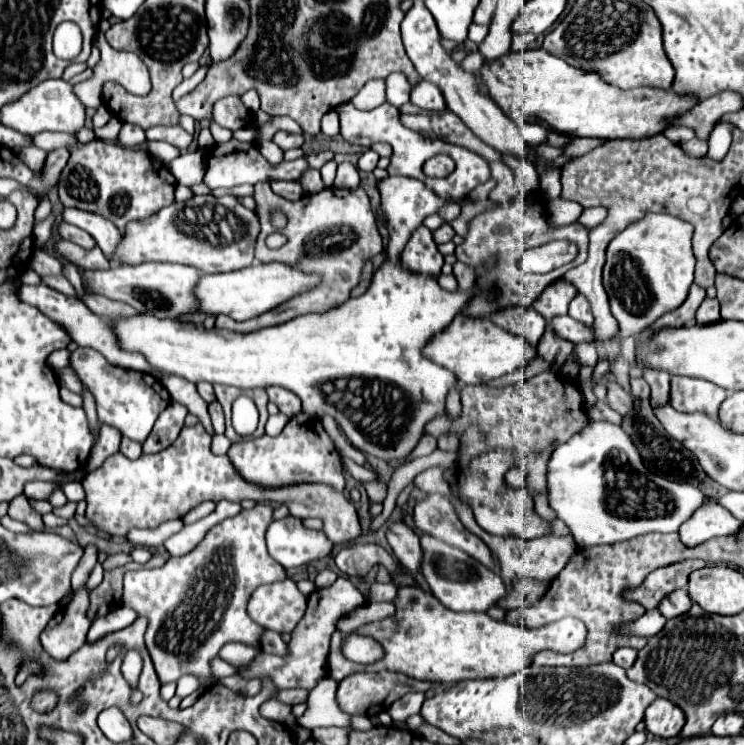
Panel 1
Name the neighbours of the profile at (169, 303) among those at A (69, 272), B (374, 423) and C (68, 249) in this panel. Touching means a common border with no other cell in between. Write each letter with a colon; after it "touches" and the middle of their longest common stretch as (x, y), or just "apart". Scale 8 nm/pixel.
A: touches (82, 281)
B: touches (157, 316)
C: touches (96, 269)

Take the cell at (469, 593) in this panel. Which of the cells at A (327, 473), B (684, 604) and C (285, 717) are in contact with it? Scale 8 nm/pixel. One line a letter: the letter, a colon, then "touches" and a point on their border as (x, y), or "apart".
A: apart
B: apart
C: apart

